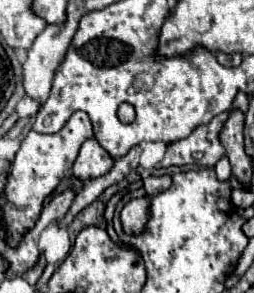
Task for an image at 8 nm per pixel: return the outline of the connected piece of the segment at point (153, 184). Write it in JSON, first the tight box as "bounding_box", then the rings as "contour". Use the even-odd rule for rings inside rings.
{"bounding_box":[144,175,172,195],"contour":[[[162,175],[162,177],[146,177],[144,181],[144,191],[146,191],[146,195],[158,195],[158,193],[162,193],[162,191],[166,191],[168,187],[170,187],[170,183],[172,183],[172,177],[168,177],[168,175]]]}

